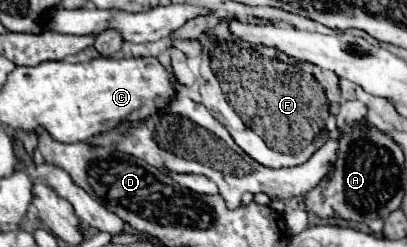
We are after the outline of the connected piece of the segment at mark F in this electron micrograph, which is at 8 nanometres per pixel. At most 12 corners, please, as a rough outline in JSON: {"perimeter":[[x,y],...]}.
{"perimeter":[[227,22],[190,98],[269,168],[327,142],[339,78],[251,50]]}

